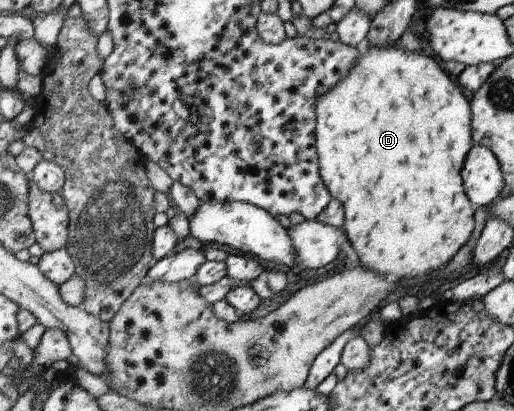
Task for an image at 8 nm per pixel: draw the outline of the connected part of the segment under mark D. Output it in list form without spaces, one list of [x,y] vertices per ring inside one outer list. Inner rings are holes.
[[[396,45],[392,47],[362,46],[364,54],[356,61],[349,75],[335,87],[325,92],[317,101],[315,141],[319,160],[319,173],[325,187],[332,197],[337,198],[344,207],[343,229],[351,242],[359,265],[369,271],[377,272],[386,278],[388,283],[408,281],[416,277],[424,277],[429,273],[438,272],[456,256],[462,246],[468,242],[474,230],[474,211],[476,207],[465,193],[463,178],[460,178],[466,155],[473,145],[471,129],[471,108],[466,92],[458,86],[455,77],[444,71],[440,64],[430,56],[421,52],[412,52]]]

